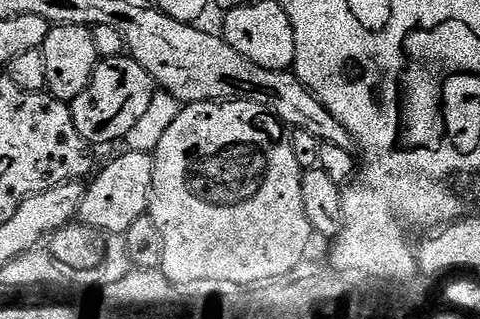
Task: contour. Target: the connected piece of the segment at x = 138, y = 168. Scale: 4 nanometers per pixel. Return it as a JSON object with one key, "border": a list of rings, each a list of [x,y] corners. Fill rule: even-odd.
{"border":[[[128,149],[123,153],[112,163],[105,164],[103,171],[102,167],[96,170],[93,178],[86,184],[87,192],[81,201],[78,222],[122,235],[129,229],[129,225],[133,225],[133,221],[137,221],[137,217],[148,214],[153,185],[153,158],[145,152]]]}

